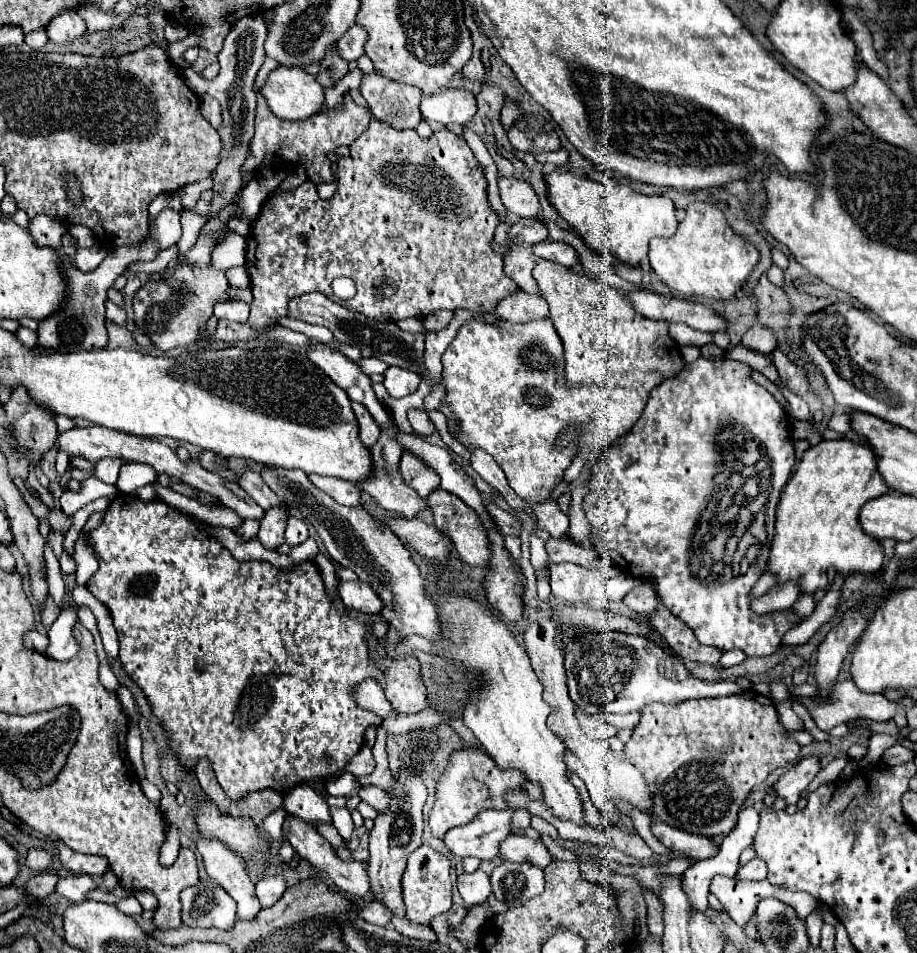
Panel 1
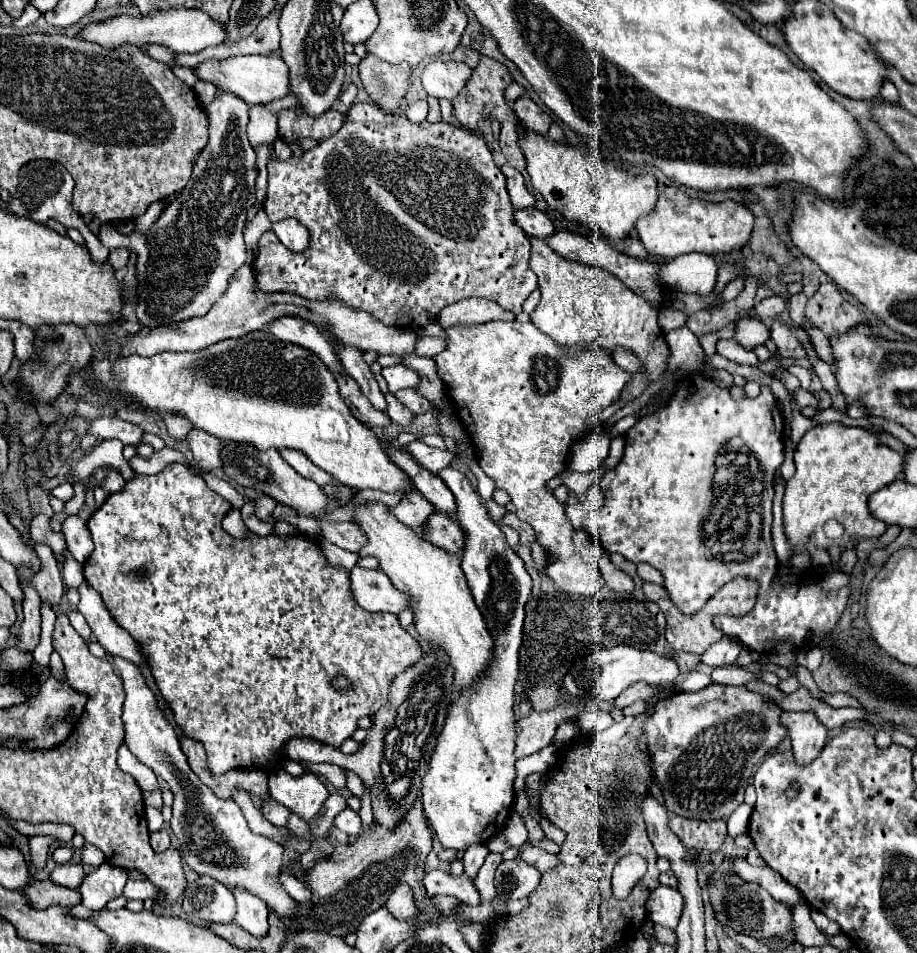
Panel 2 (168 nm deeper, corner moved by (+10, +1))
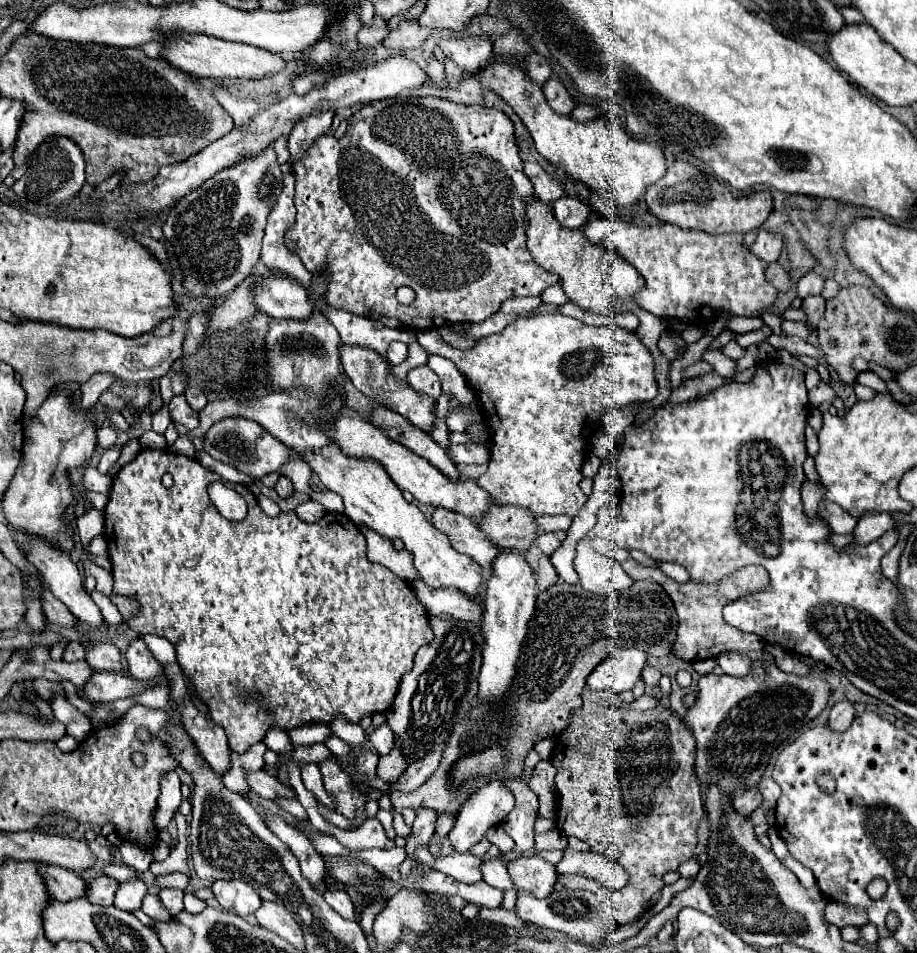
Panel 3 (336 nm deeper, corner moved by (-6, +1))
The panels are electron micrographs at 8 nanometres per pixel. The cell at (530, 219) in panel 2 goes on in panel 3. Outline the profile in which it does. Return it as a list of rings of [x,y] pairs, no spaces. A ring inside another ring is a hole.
[[[560,197],[558,201],[554,201],[552,211],[556,221],[562,223],[564,229],[580,229],[586,223],[586,217],[590,213],[588,205],[572,197]]]

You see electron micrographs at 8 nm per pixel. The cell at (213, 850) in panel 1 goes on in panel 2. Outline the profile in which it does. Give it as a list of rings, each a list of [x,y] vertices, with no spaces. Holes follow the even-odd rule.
[[[234,889],[232,893],[238,903],[234,923],[256,937],[264,937],[268,933],[268,913],[270,913],[264,901],[260,901],[256,895],[244,889]]]

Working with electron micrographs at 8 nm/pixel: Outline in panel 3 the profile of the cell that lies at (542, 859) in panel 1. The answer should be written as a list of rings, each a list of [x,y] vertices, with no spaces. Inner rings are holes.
[[[564,849],[562,861],[556,865],[556,871],[562,875],[584,875],[584,877],[594,877],[602,881],[610,891],[620,891],[626,885],[628,875],[616,865],[614,861],[608,861],[606,857],[594,855],[594,853],[582,853],[574,849]]]

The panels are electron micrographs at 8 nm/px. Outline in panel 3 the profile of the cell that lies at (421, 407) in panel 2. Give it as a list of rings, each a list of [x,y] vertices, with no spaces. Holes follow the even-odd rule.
[[[428,365],[424,367],[416,367],[408,373],[408,385],[420,393],[420,395],[426,395],[430,399],[438,399],[440,393],[442,393],[442,387],[440,387],[440,379],[436,377],[436,373],[432,373],[428,369]]]

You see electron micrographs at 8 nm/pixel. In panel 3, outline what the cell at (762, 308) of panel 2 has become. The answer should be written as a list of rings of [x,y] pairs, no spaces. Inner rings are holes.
[[[808,271],[796,285],[796,293],[800,299],[806,299],[810,295],[820,295],[822,293],[822,285],[824,285],[824,279],[818,277],[814,271]]]

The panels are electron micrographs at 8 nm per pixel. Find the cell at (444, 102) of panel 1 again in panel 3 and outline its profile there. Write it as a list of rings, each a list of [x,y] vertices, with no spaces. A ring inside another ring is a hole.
[[[442,39],[440,49],[464,75],[474,75],[480,65],[488,63],[492,57],[492,43],[488,39]]]

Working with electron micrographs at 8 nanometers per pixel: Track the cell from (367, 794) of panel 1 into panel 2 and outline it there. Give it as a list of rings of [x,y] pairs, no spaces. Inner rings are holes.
[[[300,761],[300,765],[310,773],[324,775],[336,789],[346,789],[346,777],[344,777],[342,767],[332,765],[332,763],[308,763],[308,761]]]

